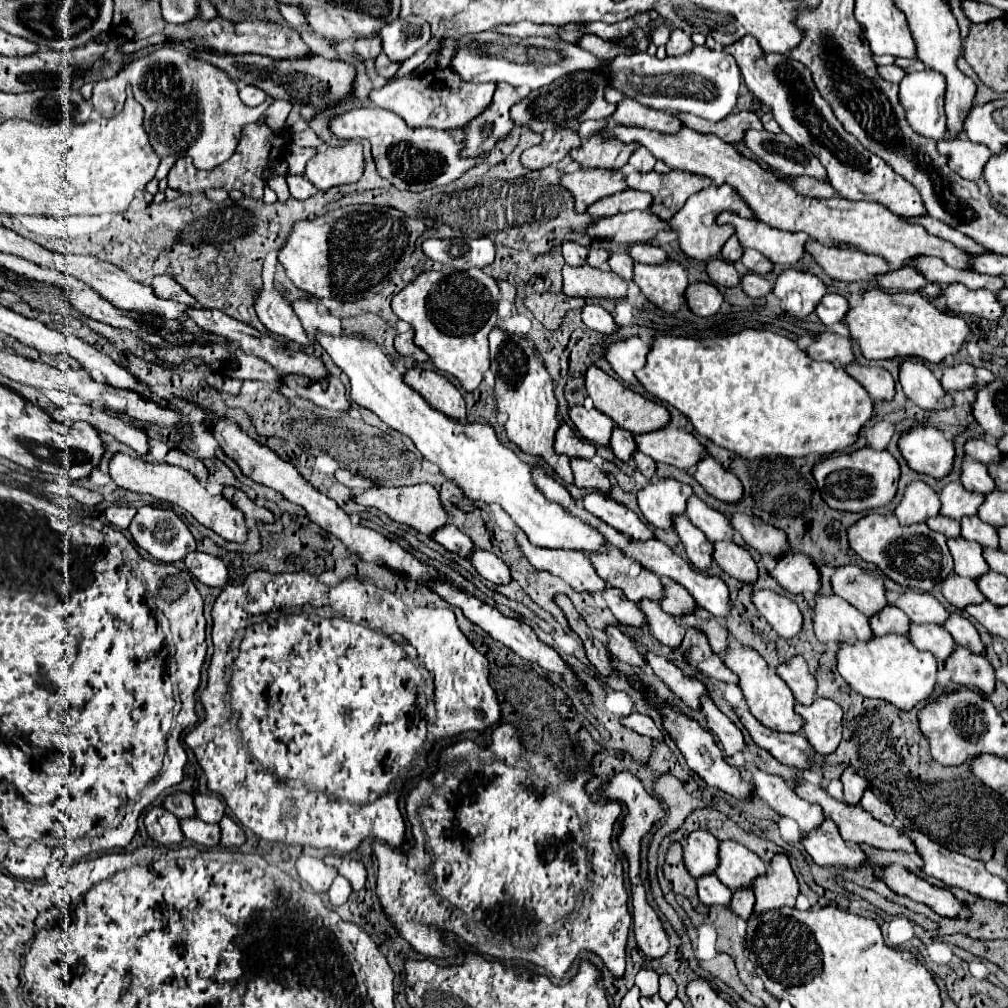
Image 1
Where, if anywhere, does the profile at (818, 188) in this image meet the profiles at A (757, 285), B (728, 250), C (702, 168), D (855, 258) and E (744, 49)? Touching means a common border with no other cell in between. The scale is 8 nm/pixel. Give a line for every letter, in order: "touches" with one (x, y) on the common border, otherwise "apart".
A: apart
B: apart
C: touches (809, 195)
D: apart
E: touches (833, 187)

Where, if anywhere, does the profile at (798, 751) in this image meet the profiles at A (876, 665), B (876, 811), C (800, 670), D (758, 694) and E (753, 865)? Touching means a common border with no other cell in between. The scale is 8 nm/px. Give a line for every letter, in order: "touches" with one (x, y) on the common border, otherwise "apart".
A: apart
B: apart
C: apart
D: touches (766, 726)
E: apart

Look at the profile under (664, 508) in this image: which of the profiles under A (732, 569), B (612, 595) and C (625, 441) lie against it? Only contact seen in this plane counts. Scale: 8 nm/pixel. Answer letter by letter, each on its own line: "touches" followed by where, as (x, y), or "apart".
A: apart
B: apart
C: apart

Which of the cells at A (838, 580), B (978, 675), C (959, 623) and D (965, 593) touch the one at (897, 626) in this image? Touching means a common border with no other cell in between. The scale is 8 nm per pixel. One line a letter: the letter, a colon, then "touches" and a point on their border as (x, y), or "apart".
A: touches (879, 610)
B: apart
C: apart
D: apart

